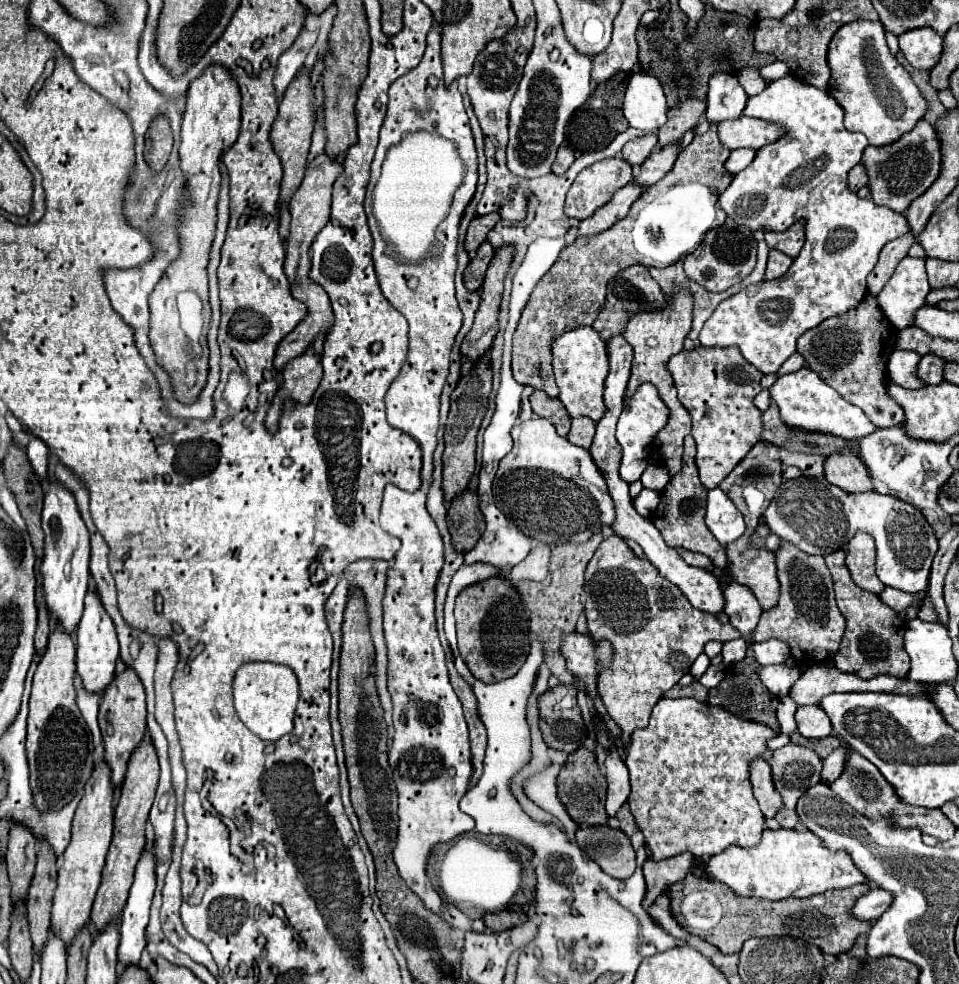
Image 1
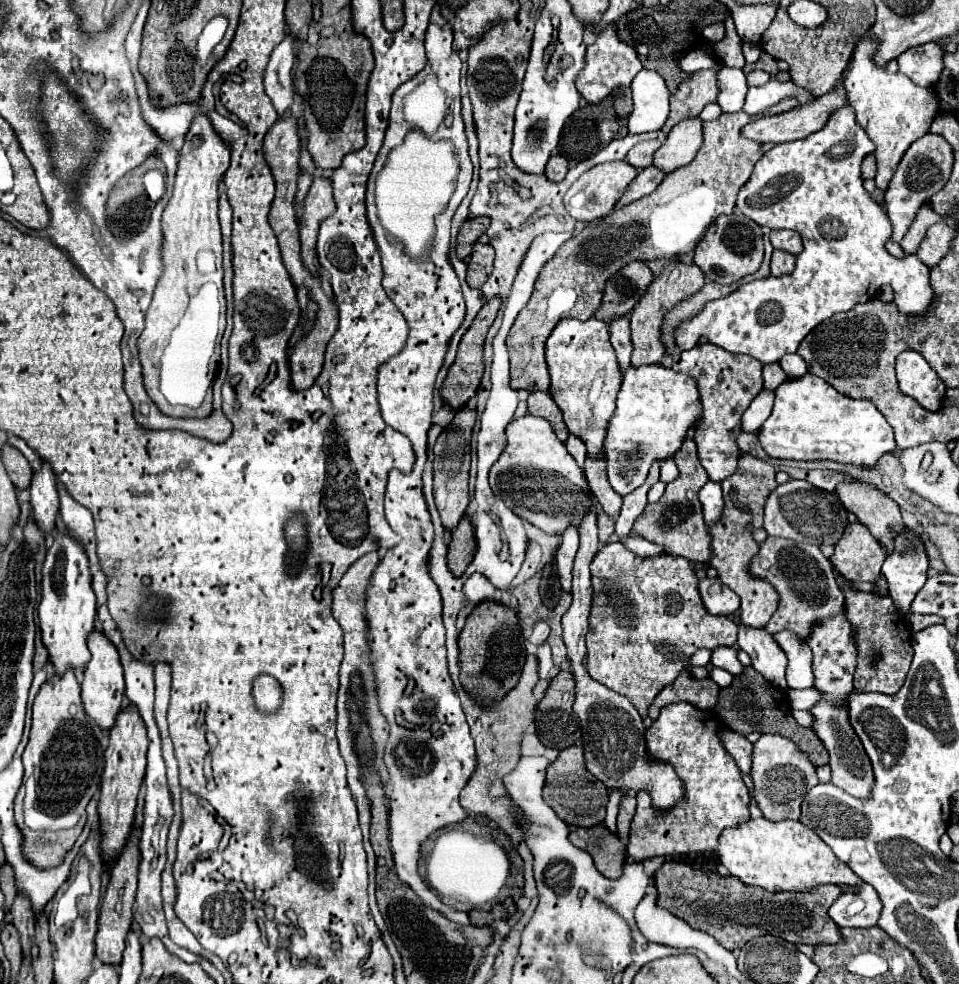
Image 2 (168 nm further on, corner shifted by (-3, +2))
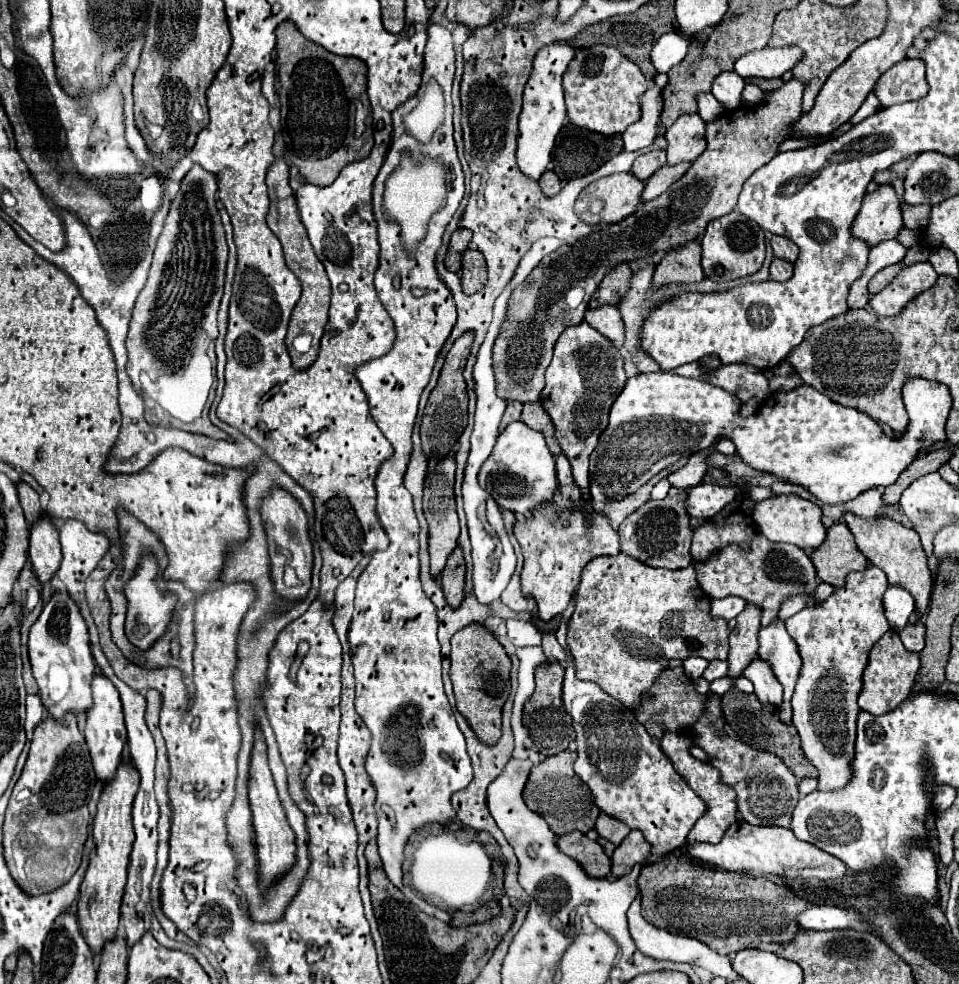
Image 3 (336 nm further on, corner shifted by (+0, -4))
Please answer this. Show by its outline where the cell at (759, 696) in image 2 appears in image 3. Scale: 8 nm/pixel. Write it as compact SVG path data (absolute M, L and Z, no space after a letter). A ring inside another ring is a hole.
M730 687L728 693L722 697L722 711L724 711L728 725L740 737L740 741L744 741L746 745L750 745L758 751L768 751L768 753L778 755L782 761L786 761L786 767L792 769L796 779L802 779L802 777L814 777L816 779L818 777L818 771L810 765L808 759L804 759L804 751L800 747L796 727L784 725L778 717L778 709L774 705L762 705L754 693L746 695L740 689Z

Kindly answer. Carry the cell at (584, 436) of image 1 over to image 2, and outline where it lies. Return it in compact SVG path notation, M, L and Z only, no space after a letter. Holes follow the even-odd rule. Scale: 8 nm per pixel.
M569 435L569 439L565 441L565 447L567 447L567 451L577 459L579 467L583 467L583 461L585 461L585 457L587 457L585 443L583 443L577 435Z

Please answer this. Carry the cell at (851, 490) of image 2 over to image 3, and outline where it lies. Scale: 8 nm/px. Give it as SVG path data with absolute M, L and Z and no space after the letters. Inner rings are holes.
M844 515L844 523L848 525L848 529L852 531L858 549L864 553L864 557L872 563L878 565L886 577L888 577L888 585L890 587L902 587L906 589L912 597L914 597L914 605L916 605L916 619L914 623L918 623L924 613L928 611L928 603L930 603L930 593L932 593L932 575L928 569L928 557L920 545L920 537L914 529L906 529L900 523L884 517L884 519L860 519L856 515Z

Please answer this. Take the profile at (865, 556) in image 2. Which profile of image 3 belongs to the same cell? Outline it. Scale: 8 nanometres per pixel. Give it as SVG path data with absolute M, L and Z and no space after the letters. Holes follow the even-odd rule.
M836 523L826 531L826 543L812 551L810 561L814 563L818 579L832 587L842 587L848 573L868 567L846 523Z

